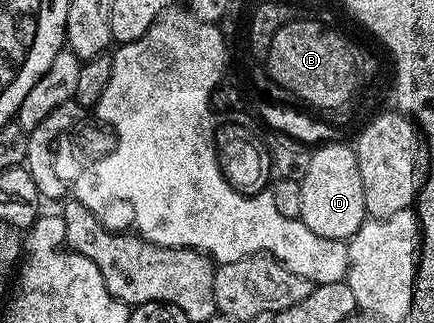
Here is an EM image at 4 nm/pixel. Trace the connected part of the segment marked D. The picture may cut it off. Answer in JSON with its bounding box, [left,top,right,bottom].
[298,141,369,240]

